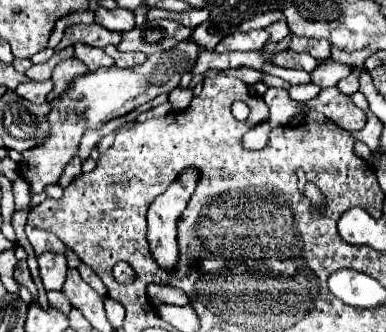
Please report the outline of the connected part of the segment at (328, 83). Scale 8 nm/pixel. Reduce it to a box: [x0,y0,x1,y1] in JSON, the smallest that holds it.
[312,59,352,89]

